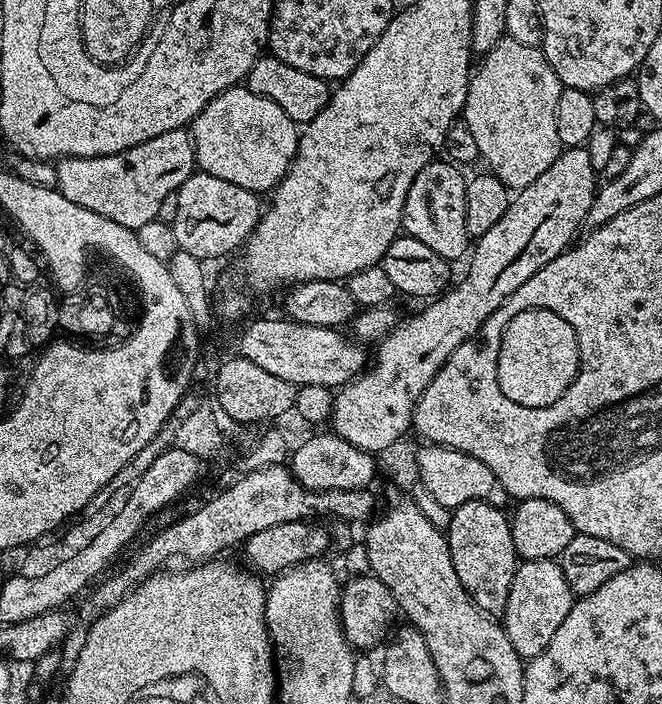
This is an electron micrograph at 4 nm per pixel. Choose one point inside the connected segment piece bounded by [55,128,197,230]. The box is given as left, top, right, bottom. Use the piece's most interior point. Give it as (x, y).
(129, 187)

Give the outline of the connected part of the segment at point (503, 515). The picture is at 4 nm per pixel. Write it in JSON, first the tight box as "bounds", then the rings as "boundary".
{"bounds":[446,500,520,617],"boundary":[[[481,500],[464,502],[453,509],[446,535],[454,570],[471,600],[489,616],[501,617],[509,597],[510,582],[520,563],[514,550],[511,519],[507,513]]]}

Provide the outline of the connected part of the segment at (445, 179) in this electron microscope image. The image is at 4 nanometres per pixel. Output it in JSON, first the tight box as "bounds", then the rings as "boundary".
{"bounds":[402,158,470,261],"boundary":[[[437,158],[421,170],[410,186],[404,203],[402,228],[407,235],[418,238],[444,260],[463,261],[470,248],[466,230],[466,186],[468,180],[455,163]]]}

